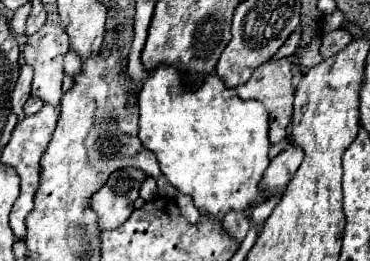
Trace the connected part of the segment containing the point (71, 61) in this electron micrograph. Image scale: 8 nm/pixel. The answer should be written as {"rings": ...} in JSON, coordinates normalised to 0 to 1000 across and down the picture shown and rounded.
{"rings":[[[184,188],[178,218],[173,218],[173,264],[178,264],[178,280],[184,280],[189,295],[200,295],[205,280],[216,280],[216,249],[222,249],[216,218],[211,218],[205,203],[195,203],[195,188]]]}

